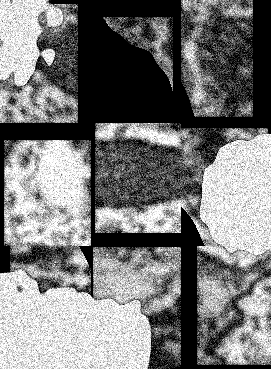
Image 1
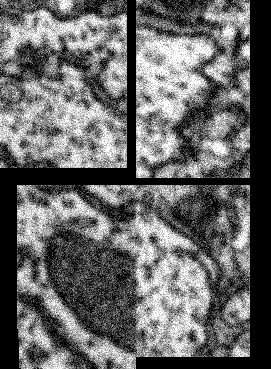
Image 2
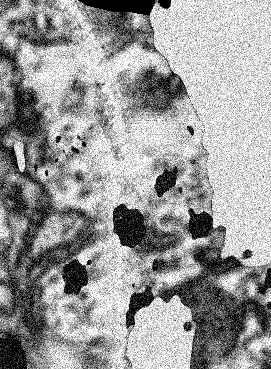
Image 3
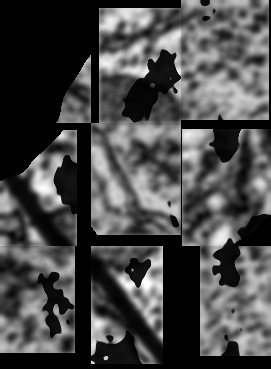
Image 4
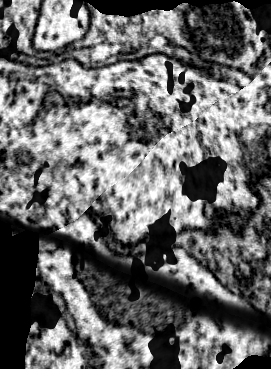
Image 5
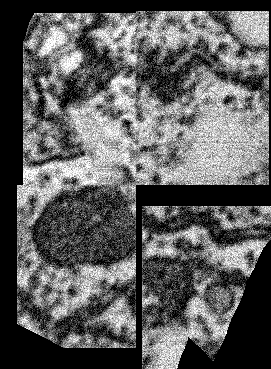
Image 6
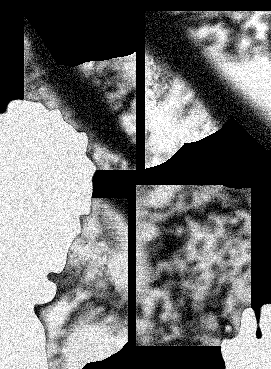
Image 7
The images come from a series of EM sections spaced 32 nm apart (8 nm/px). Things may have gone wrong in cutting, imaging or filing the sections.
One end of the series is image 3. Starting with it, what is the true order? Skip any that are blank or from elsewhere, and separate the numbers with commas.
3, 4, 7, 6, 5, 1, 2

